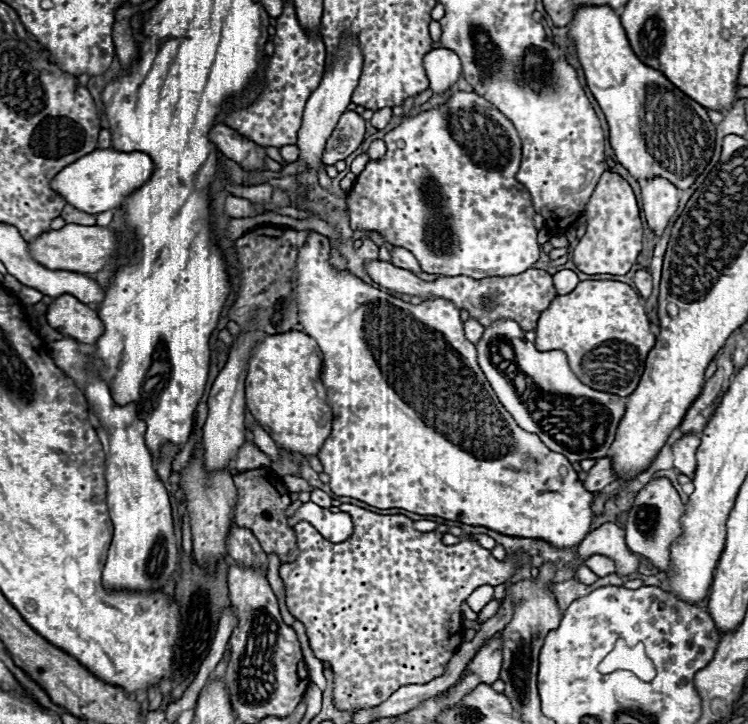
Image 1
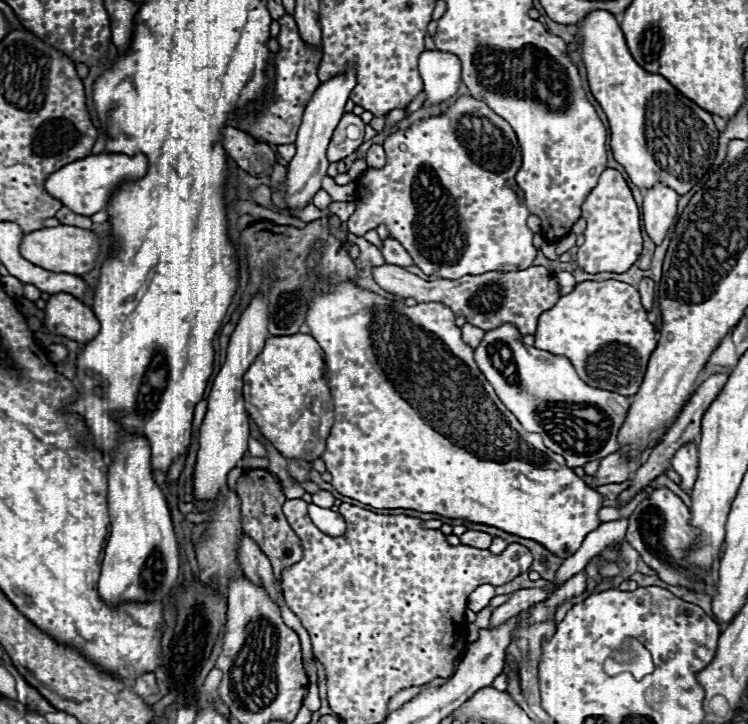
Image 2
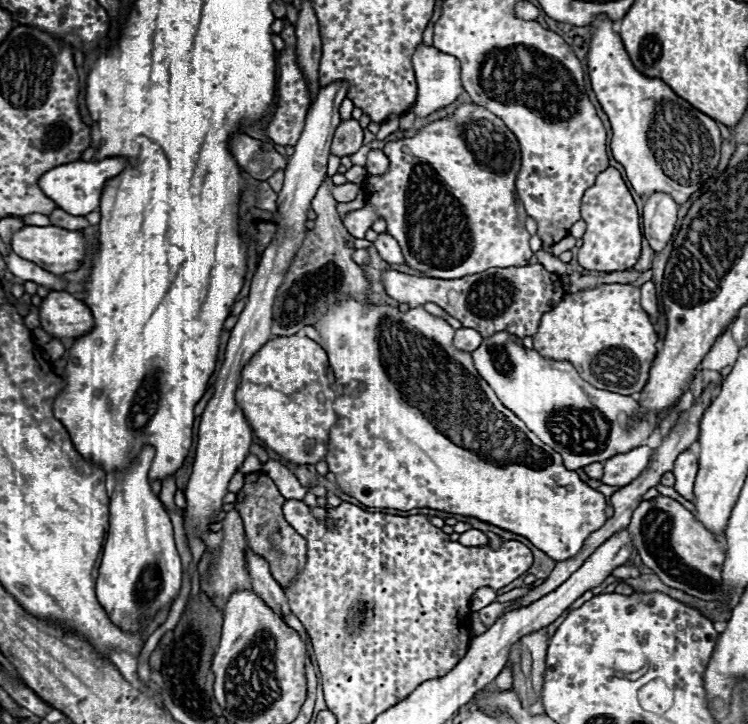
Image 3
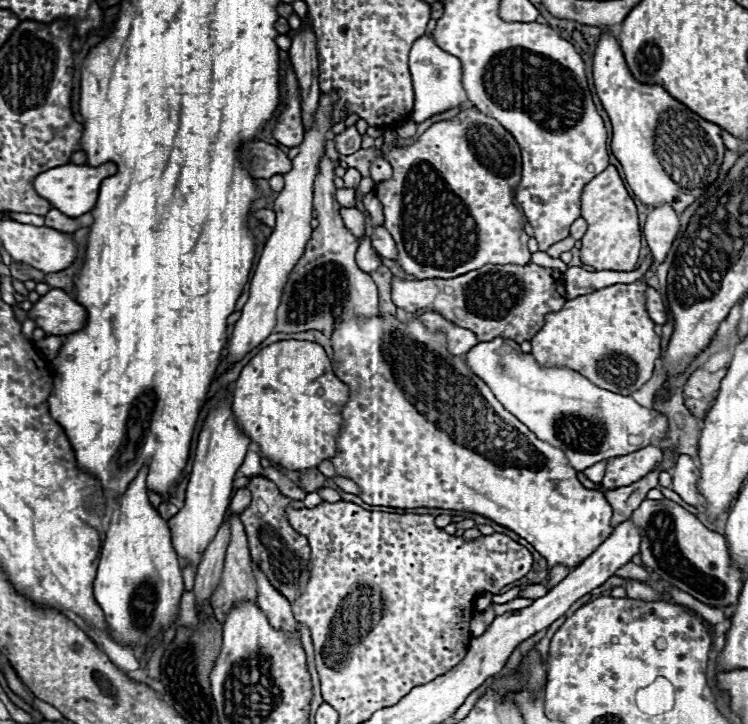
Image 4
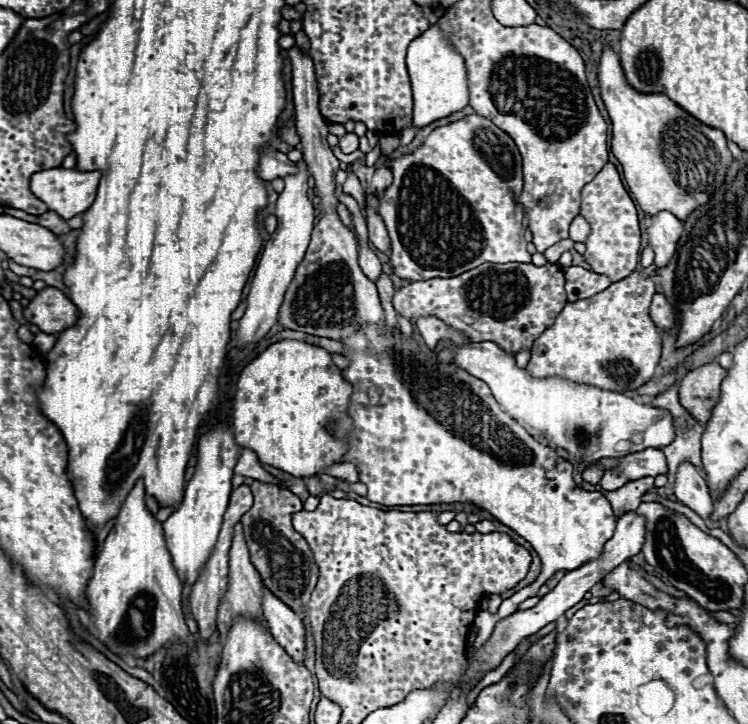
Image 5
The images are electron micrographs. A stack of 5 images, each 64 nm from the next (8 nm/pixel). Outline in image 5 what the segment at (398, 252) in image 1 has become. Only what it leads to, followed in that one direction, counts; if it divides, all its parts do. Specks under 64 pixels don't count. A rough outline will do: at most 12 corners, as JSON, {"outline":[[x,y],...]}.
{"outline":[[370,208],[370,242],[384,254],[390,252],[390,236],[378,214]]}

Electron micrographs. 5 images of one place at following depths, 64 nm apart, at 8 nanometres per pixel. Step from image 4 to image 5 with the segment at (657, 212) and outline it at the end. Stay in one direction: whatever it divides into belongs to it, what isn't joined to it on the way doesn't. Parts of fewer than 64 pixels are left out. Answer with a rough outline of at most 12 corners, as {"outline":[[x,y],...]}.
{"outline":[[662,210],[650,218],[654,264],[666,266],[680,240],[682,222]]}

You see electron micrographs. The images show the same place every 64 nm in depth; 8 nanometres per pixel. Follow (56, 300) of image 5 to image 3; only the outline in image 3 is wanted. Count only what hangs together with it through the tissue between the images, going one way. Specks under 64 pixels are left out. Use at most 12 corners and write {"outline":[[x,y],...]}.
{"outline":[[64,290],[50,292],[40,322],[54,338],[94,328],[90,308]]}

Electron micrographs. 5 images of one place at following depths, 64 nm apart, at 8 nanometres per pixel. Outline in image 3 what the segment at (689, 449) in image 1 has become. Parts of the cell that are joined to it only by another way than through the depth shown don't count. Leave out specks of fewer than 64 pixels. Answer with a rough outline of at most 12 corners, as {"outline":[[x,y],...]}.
{"outline":[[692,450],[678,454],[674,462],[674,488],[694,500],[698,456]]}

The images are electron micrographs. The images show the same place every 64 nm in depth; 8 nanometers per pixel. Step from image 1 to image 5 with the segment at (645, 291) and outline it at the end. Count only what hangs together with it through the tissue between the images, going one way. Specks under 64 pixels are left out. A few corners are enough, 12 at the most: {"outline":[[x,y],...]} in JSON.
{"outline":[[654,294],[650,316],[656,326],[670,330],[676,310],[662,294]]}

